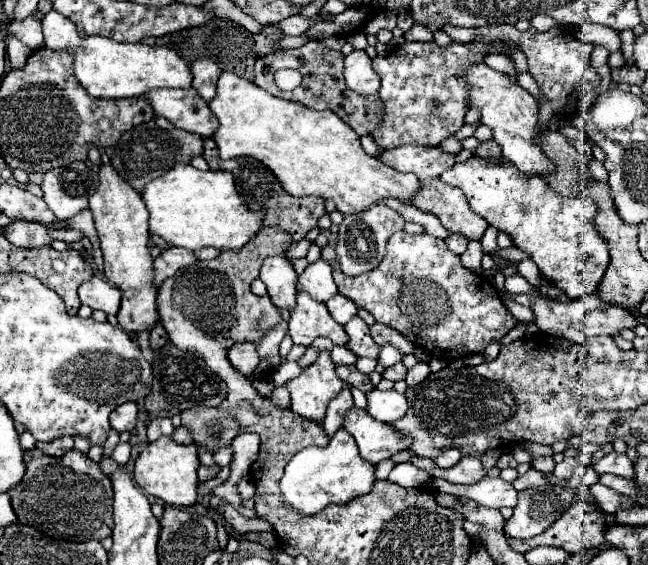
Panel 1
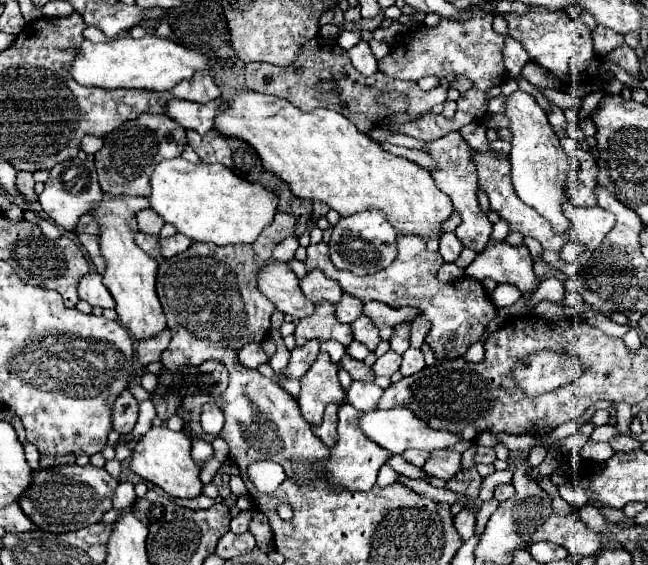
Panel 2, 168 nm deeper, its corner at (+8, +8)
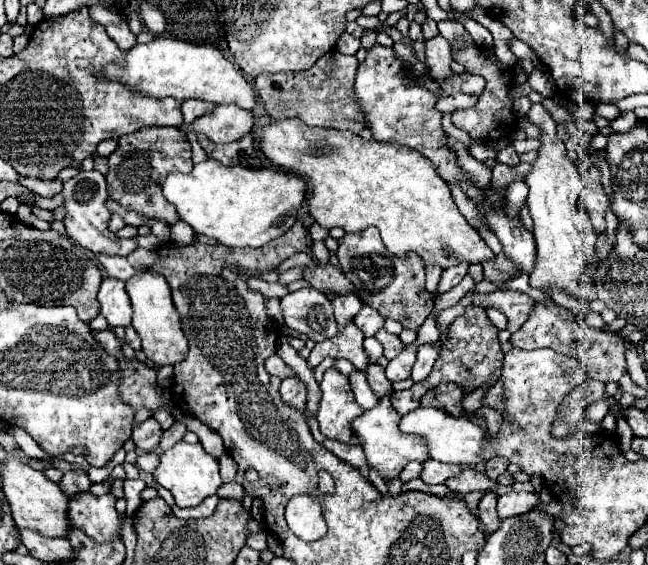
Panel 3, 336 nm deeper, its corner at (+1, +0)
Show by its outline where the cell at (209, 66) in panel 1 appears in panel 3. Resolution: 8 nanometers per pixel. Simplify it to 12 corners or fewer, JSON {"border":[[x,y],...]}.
{"border":[[183,101],[185,123],[215,109],[209,101]]}

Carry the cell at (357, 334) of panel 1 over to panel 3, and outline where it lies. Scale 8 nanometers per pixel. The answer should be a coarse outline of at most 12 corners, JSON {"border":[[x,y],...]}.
{"border":[[385,329],[375,333],[387,359],[397,357],[405,345]]}

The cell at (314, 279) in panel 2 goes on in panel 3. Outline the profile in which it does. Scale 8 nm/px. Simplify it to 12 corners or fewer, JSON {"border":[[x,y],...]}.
{"border":[[355,293],[331,299],[337,325],[343,329],[361,309]]}

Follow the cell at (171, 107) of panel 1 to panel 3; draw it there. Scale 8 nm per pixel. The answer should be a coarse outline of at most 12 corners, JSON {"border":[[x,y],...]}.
{"border":[[217,105],[181,131],[231,143],[253,127],[251,111]]}

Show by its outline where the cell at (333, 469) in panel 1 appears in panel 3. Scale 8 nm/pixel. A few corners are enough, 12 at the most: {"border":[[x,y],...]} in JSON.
{"border":[[390,394],[351,423],[367,467],[385,481],[425,461],[421,437],[397,429]]}

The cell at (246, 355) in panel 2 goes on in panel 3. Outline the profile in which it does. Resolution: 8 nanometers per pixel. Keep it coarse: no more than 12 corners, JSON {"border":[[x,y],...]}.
{"border":[[279,355],[265,361],[269,375],[285,379],[295,373],[281,361]]}

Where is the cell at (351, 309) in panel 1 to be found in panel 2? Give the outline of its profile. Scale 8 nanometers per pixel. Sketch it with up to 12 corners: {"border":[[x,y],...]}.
{"border":[[344,293],[336,305],[340,323],[352,323],[362,315],[364,303]]}

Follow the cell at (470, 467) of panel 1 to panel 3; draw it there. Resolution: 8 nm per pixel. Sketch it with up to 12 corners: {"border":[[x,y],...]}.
{"border":[[427,459],[421,479],[445,483],[461,473],[461,465]]}

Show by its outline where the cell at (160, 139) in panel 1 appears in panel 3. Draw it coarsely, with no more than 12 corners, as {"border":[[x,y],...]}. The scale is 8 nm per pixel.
{"border":[[177,127],[119,137],[105,175],[129,211],[179,221],[161,195],[167,173],[193,169]]}

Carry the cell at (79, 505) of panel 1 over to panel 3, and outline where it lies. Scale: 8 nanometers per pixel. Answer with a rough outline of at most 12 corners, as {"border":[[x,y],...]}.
{"border":[[113,493],[69,497],[71,529],[105,543],[121,531]]}

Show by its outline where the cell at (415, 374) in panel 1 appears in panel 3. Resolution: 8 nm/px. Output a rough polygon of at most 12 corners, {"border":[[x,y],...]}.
{"border":[[431,343],[419,345],[411,379],[429,377],[439,347]]}

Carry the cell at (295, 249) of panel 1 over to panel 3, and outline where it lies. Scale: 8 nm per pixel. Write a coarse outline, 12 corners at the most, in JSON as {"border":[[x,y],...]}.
{"border":[[255,277],[249,287],[267,295],[279,297],[287,295],[287,287]]}

